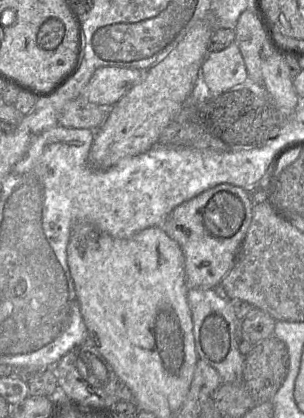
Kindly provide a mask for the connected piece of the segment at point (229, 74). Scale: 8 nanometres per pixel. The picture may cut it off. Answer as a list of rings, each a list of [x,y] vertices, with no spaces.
[[[237,43],[219,52],[209,52],[201,66],[201,83],[211,94],[220,94],[243,84],[247,69]]]

